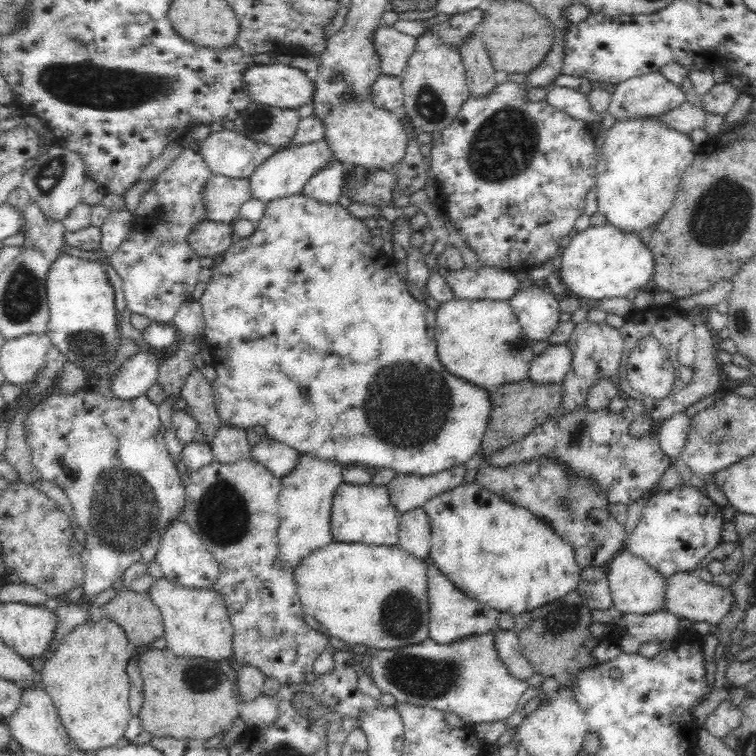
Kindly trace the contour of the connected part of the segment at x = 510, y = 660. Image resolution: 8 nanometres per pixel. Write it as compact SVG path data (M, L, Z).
M496 628L493 633L493 647L508 672L516 679L526 681L535 670L521 653L519 638L512 630Z

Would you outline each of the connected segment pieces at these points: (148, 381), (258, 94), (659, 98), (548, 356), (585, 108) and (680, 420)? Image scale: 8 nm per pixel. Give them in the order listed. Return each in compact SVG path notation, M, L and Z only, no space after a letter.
M136 352L128 356L116 376L110 380L110 390L114 397L130 400L138 398L157 382L160 359L151 352Z
M255 62L242 73L241 81L251 102L283 109L298 109L306 101L311 102L310 75L291 66Z
M656 71L617 82L613 86L611 99L606 110L617 121L626 118L657 117L664 111L673 109L684 101L686 99L680 86L668 82L660 71Z
M565 343L549 345L542 354L536 355L532 360L527 380L534 384L561 383L566 376L566 372L570 370L570 364L572 364L572 351L570 351L568 345Z
M554 84L553 89L548 94L543 94L543 97L546 102L555 106L558 110L588 124L598 122L601 119L601 114L596 113L590 107L588 94L580 91L579 88L574 89Z
M686 412L675 413L672 417L657 423L654 430L662 452L673 462L681 456L690 417L686 415Z

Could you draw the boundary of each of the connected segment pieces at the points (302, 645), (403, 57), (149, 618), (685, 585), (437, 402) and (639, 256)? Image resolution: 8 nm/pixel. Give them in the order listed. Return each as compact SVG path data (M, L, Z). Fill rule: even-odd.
M251 457L232 464L220 464L213 460L199 470L189 471L188 475L190 484L185 488L183 517L222 566L213 589L222 597L235 630L231 640L231 655L243 665L258 668L266 677L278 679L283 685L304 681L306 674L313 672L318 655L330 649L330 645L325 633L304 621L306 615L296 592L291 568L278 560L280 511L277 500L280 480Z
M381 23L371 32L371 41L381 60L384 74L401 76L415 45L415 36Z
M126 587L119 589L115 592L114 597L98 607L97 617L119 624L131 647L144 646L144 644L152 642L155 638L163 636L163 623L160 610L153 603L147 591L139 593Z
M678 571L663 578L663 606L667 612L678 618L687 618L692 622L706 621L711 625L719 624L728 614L733 602L732 591L727 587L713 585L699 577L699 572Z
M302 192L291 194L284 198L277 198L276 200L266 202L266 209L264 216L255 224L253 232L247 236L238 239L233 245L224 252L224 258L218 266L212 266L212 276L206 288L199 298L202 312L203 312L203 340L206 342L207 349L212 356L211 366L215 371L215 379L211 382L211 387L214 396L214 405L223 425L236 426L249 430L258 424L262 424L266 428L266 437L276 441L284 442L292 448L296 449L299 453L310 453L318 458L326 459L328 462L336 462L343 466L362 466L386 468L409 476L426 477L437 474L442 470L449 470L456 465L462 465L468 460L476 451L479 450L480 441L483 437L487 420L490 416L490 395L489 392L483 388L470 385L462 379L450 376L450 374L440 365L438 361L438 354L436 351L436 338L435 338L435 310L431 309L426 303L420 303L408 293L405 285L404 276L400 276L396 271L396 261L387 253L383 252L382 247L374 246L374 234L370 234L371 229L364 223L364 219L354 217L347 209L345 201L336 203L323 203L314 198L308 198Z
M608 223L578 231L563 248L561 256L559 278L569 294L595 301L643 290L654 266L653 254L640 242L638 233L622 232Z

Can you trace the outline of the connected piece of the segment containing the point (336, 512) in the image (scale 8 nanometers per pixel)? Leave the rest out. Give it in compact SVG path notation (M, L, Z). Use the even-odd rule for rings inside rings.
M343 481L334 489L331 500L330 532L334 541L392 546L396 545L399 539L399 515L390 502L385 486L371 482L351 484Z

